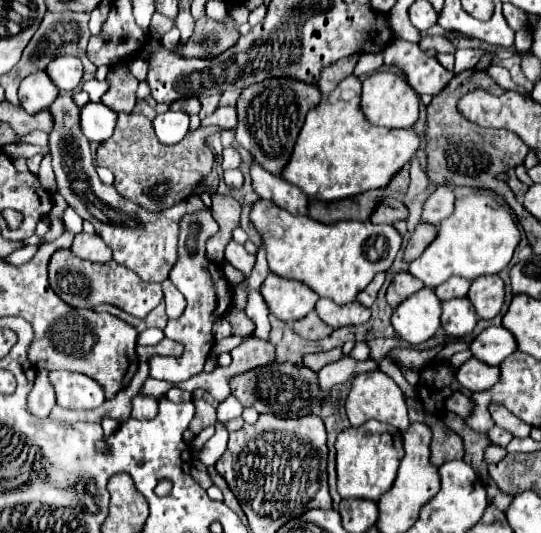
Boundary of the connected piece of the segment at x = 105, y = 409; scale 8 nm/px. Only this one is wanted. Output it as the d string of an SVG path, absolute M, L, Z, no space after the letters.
M140 363L138 371L134 373L132 381L128 387L124 387L120 393L116 393L112 399L108 399L102 407L96 409L86 409L86 411L74 411L74 409L64 409L64 407L54 407L50 413L52 419L60 421L102 421L104 417L112 417L116 421L126 421L132 411L132 399L140 395L140 389L144 381L150 377L148 373L148 363Z

